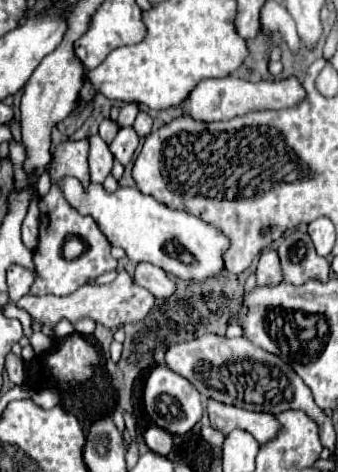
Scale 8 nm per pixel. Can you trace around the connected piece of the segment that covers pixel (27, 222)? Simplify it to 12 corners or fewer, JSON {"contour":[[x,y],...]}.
{"contour":[[37,192],[23,220],[23,244],[37,246]]}

